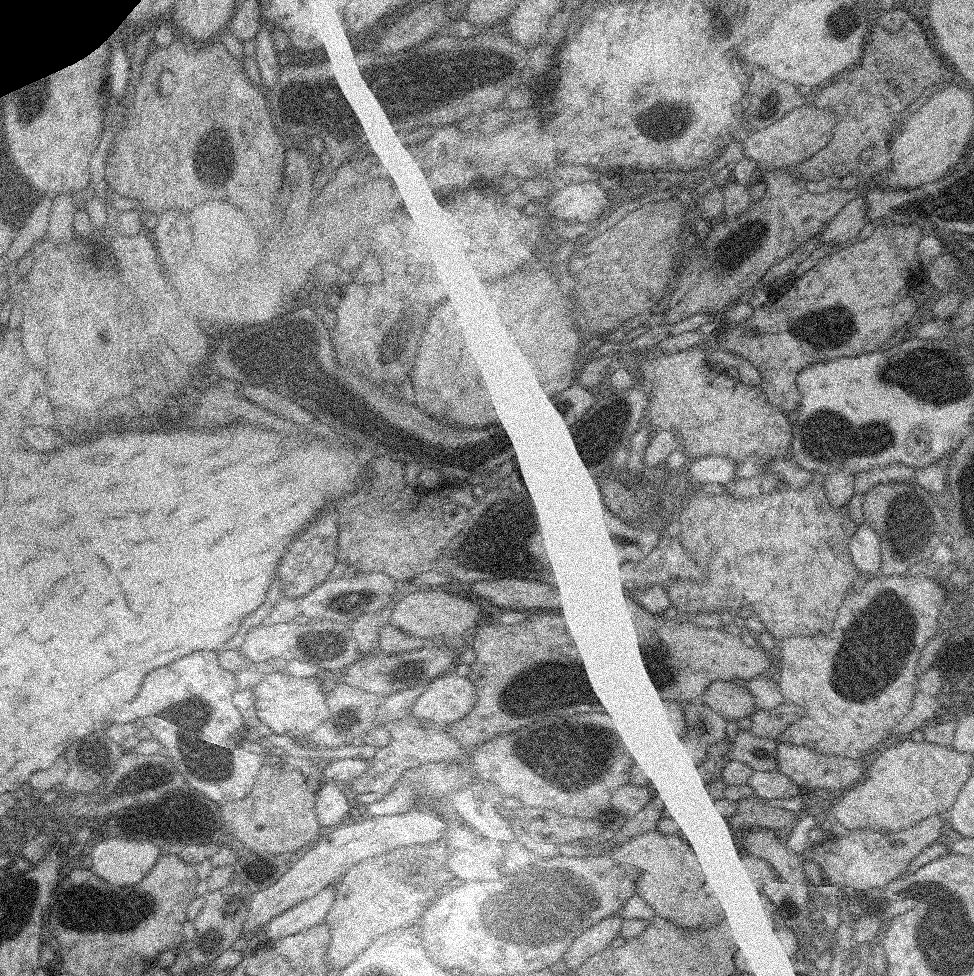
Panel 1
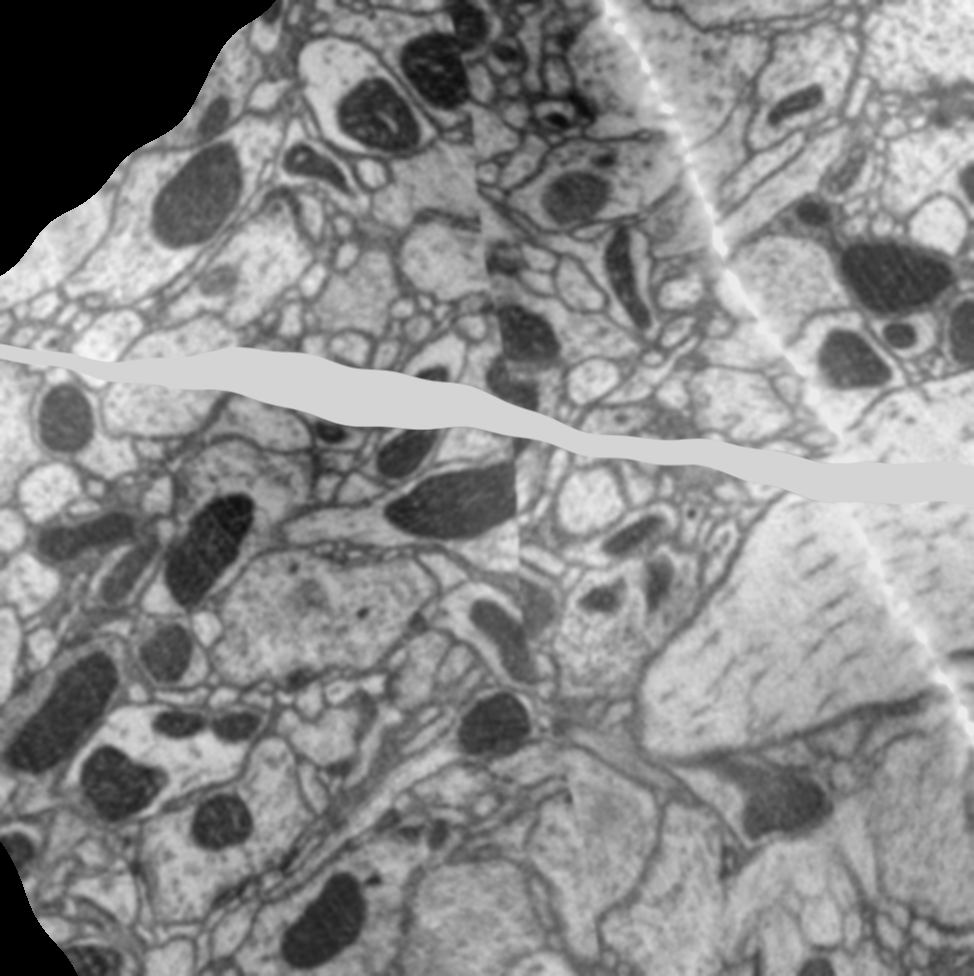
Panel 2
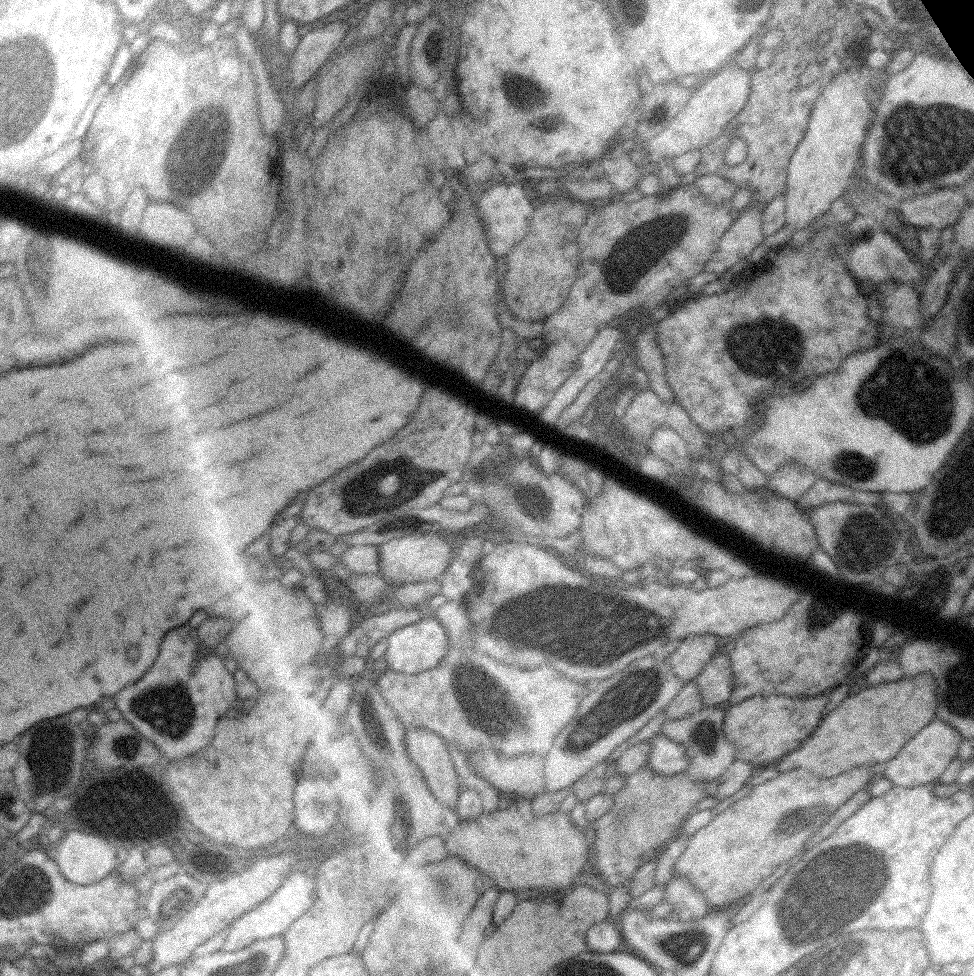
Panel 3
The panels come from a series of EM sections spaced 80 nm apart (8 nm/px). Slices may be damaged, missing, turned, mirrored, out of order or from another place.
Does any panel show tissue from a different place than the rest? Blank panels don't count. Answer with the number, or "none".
none

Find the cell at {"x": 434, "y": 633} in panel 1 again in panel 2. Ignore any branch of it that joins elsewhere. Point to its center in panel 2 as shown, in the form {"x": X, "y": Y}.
{"x": 589, "y": 500}

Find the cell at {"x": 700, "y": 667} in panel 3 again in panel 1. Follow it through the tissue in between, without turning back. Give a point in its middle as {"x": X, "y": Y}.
{"x": 732, "y": 702}

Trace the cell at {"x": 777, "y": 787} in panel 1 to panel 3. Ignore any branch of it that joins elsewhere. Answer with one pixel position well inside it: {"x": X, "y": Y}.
{"x": 668, "y": 761}

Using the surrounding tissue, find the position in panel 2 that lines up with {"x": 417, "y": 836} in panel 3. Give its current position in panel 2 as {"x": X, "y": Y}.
{"x": 601, "y": 241}

